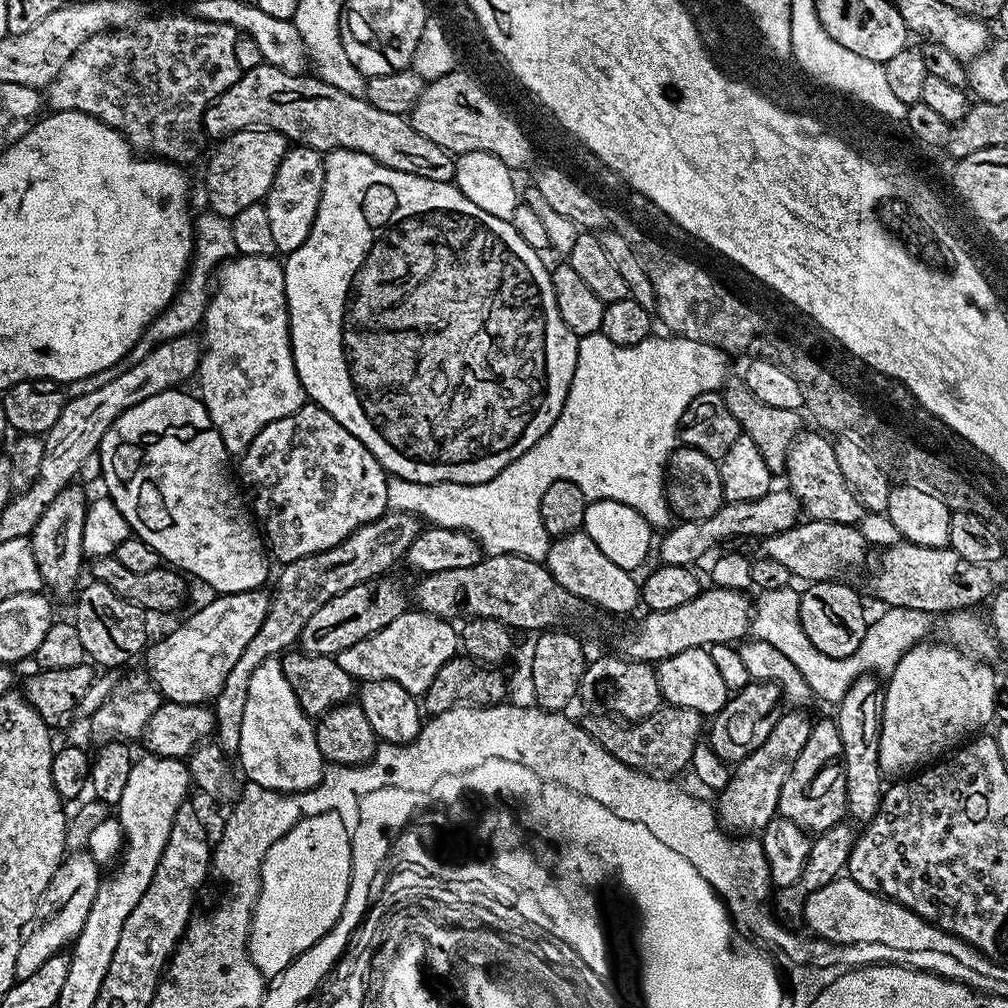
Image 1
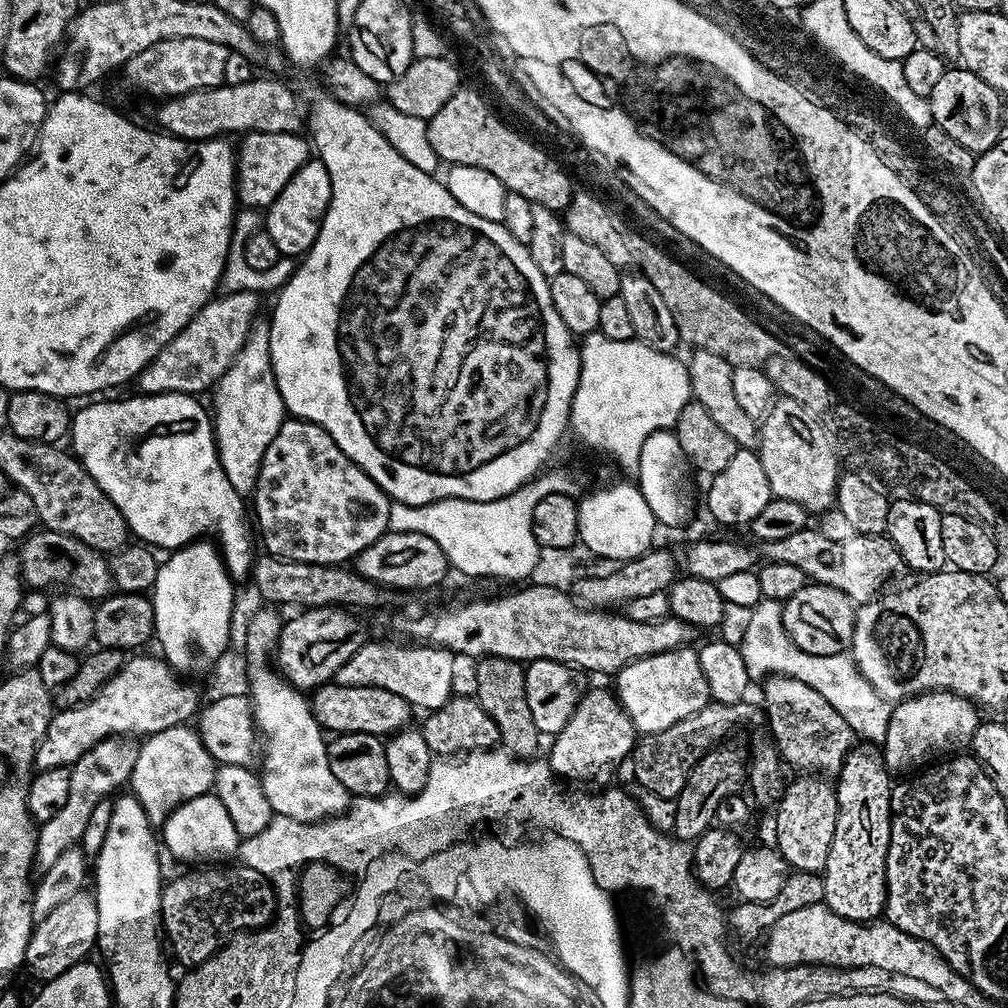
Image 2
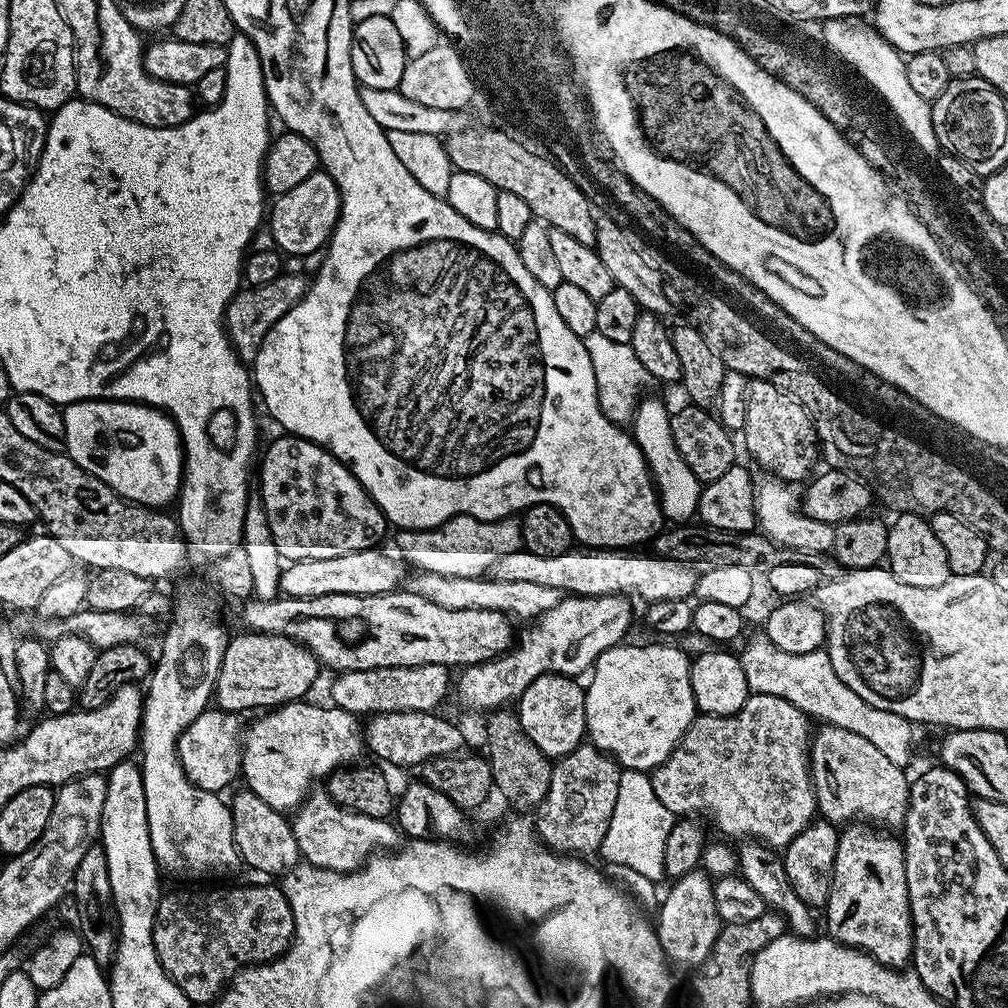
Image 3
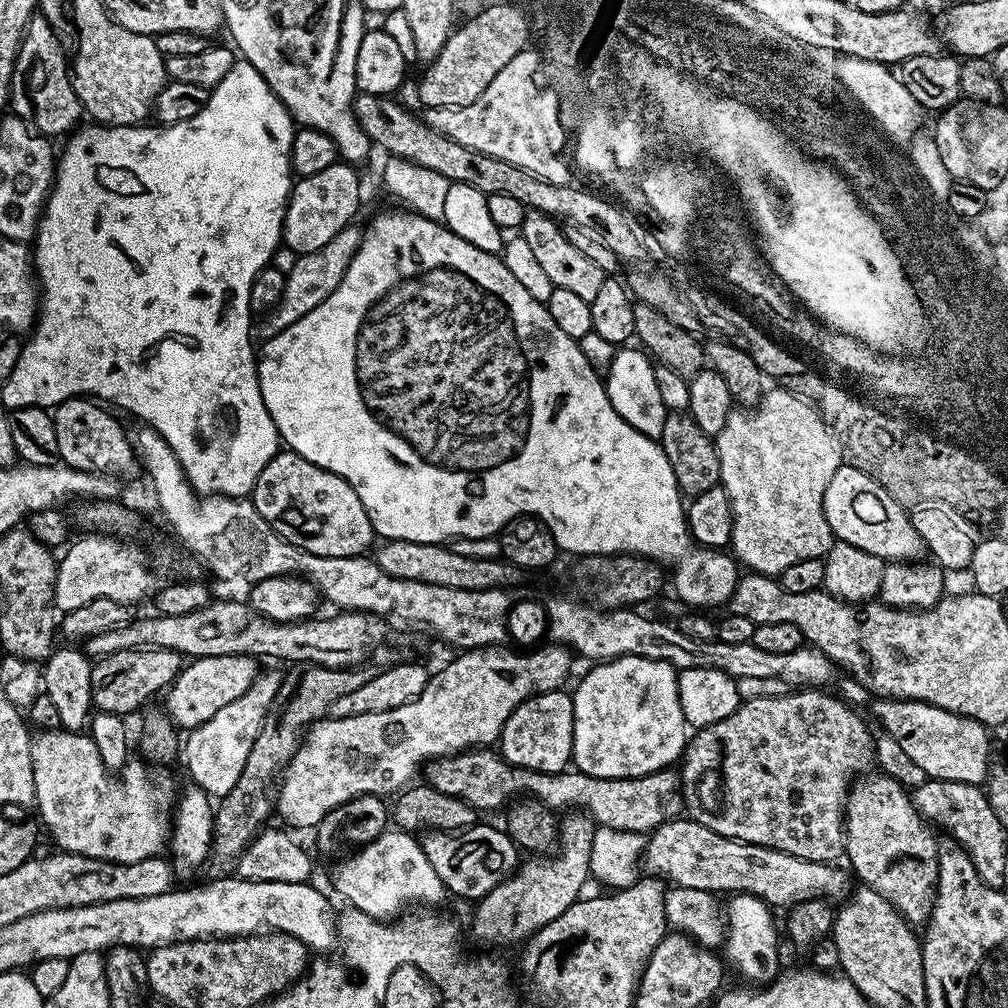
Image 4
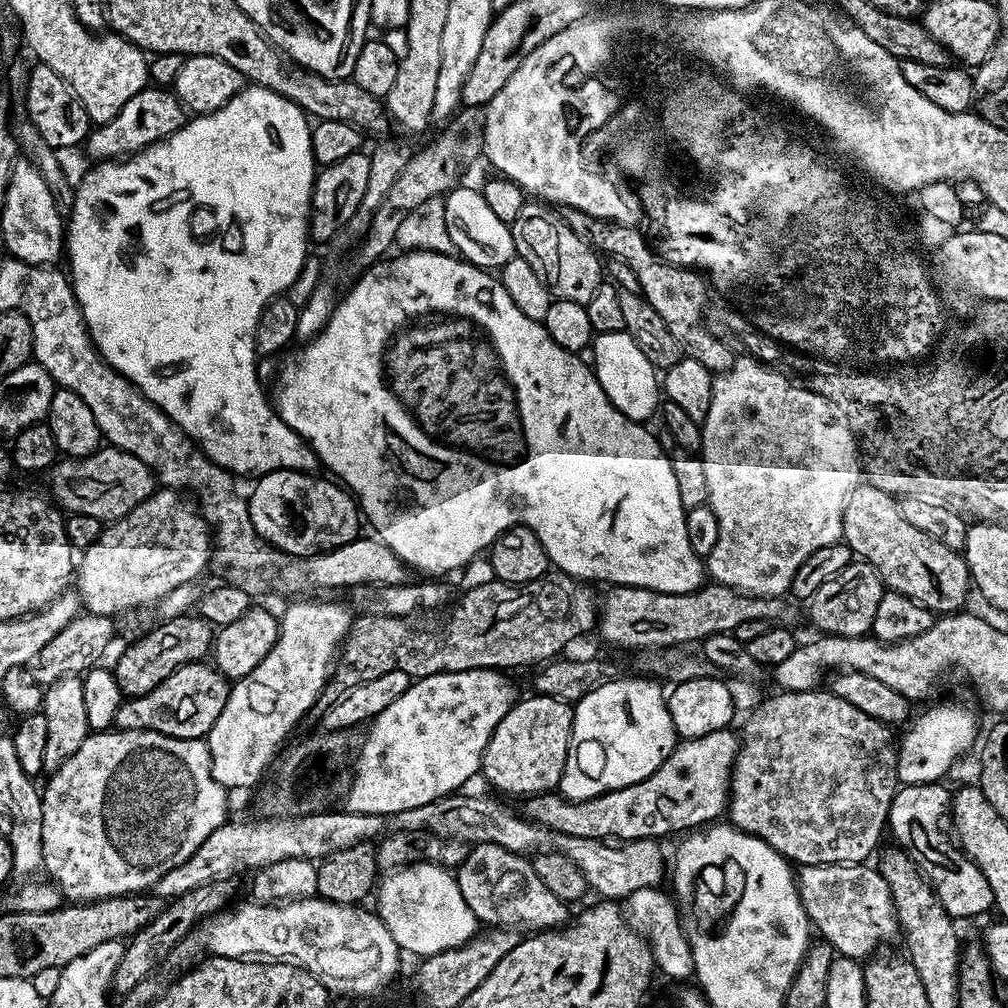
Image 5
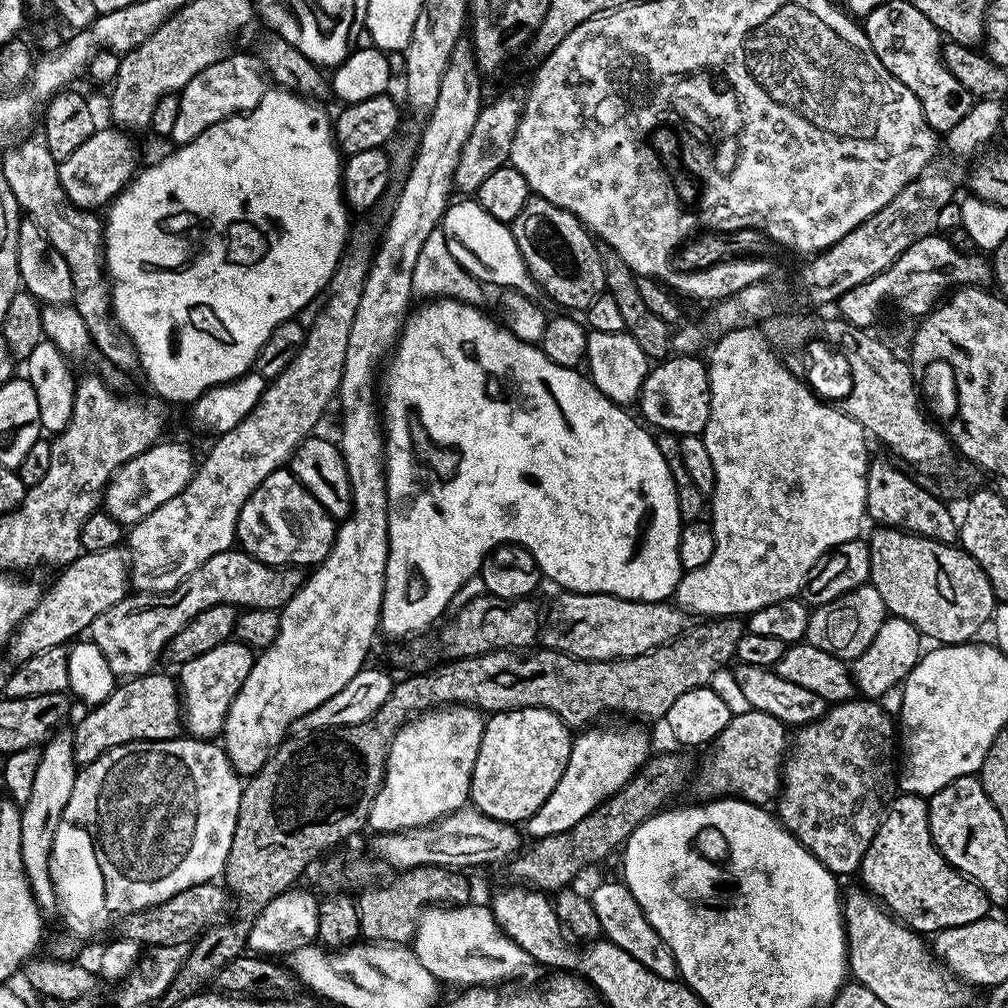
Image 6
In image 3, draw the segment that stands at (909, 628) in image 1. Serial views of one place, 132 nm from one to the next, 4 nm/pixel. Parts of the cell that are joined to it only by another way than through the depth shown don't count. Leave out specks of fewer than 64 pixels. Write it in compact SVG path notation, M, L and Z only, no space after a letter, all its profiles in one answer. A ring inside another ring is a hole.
M757 635L757 640L752 640L745 646L744 652L739 653L742 662L742 670L746 673L746 682L748 683L749 693L752 694L774 694L774 698L786 698L798 710L802 710L813 721L842 726L842 730L850 730L854 734L859 734L861 738L868 739L881 754L886 754L890 762L904 766L907 760L912 756L912 731L914 725L911 720L902 718L898 714L890 714L890 710L878 710L878 706L870 706L838 674L834 674L834 666L830 662L827 651L821 650L811 652L810 654L786 654L786 650L778 650L774 642L770 642L767 636Z

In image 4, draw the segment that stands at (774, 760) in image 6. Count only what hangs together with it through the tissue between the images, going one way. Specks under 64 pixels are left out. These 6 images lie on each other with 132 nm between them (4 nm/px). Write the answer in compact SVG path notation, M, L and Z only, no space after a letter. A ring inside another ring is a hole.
M481 746L429 760L422 769L422 776L429 788L464 800L480 814L496 812L500 807L511 805L515 796L524 796L520 798L531 798L553 810L586 810L602 828L651 834L685 811L680 777L671 767L621 780L594 778L575 770L535 772L529 768L515 768L504 761L499 751Z

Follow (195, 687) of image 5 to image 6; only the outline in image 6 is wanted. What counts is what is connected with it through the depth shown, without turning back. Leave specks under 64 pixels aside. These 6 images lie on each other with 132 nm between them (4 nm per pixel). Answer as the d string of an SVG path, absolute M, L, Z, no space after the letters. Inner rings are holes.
M161 670L147 672L144 676L134 676L117 683L116 688L101 704L89 707L88 712L80 720L80 725L72 732L72 745L77 765L83 766L94 762L106 750L114 750L114 746L122 746L139 740L175 740L182 732L182 697L178 684Z

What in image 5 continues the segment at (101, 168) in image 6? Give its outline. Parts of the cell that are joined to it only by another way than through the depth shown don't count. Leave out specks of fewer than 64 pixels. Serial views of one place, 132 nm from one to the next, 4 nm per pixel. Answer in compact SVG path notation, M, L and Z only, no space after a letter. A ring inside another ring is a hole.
M149 86L134 94L134 98L130 98L130 102L126 102L126 106L122 106L122 110L110 118L110 122L93 127L88 133L86 149L93 156L93 161L119 161L131 156L133 152L141 152L143 148L159 144L185 123L186 109L175 91L167 87Z

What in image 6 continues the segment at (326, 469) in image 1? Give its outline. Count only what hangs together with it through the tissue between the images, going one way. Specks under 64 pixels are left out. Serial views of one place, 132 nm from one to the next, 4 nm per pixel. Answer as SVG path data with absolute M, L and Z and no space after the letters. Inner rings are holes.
M281 470L266 477L242 506L236 538L243 551L267 564L315 566L332 549L337 527L334 517L297 482L291 471Z

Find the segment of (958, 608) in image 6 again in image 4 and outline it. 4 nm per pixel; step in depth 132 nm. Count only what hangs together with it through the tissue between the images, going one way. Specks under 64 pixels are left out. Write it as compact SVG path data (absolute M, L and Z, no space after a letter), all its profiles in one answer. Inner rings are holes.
M852 462L841 463L840 469L826 486L824 513L836 540L850 542L850 546L858 546L858 550L866 550L868 554L874 554L885 562L916 562L925 555L924 543L922 538L918 538L918 530L914 530L911 515L877 480L867 476Z

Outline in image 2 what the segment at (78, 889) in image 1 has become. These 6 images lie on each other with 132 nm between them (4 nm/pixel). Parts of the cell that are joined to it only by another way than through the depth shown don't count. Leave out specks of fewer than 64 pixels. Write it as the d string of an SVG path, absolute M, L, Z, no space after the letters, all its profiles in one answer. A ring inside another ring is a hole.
M83 890L71 895L66 902L59 903L54 907L50 914L46 915L41 921L34 924L32 936L28 939L26 946L26 954L24 955L23 967L28 968L28 972L34 979L39 982L47 982L58 978L58 974L66 974L66 970L70 970L70 966L81 963L85 959L84 956L88 951L93 951L96 944L96 935L98 934L98 906L96 905L96 897L91 891Z

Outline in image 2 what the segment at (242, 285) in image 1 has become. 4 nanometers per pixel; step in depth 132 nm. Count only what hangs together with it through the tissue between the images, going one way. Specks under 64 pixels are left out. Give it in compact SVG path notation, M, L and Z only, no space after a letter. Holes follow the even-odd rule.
M260 322L253 327L242 350L238 350L238 358L234 358L226 374L216 381L211 396L210 408L214 413L216 453L220 465L226 478L230 478L230 486L234 486L240 496L251 497L256 490L266 446L274 442L274 434L278 434L286 419L282 394L278 394L278 382L272 369L267 323Z

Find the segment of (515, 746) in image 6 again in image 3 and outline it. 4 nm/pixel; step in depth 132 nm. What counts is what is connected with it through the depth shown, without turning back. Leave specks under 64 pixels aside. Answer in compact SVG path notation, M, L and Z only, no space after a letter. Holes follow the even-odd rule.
M544 672L518 697L518 715L520 725L538 746L538 750L549 758L559 758L570 754L580 744L585 743L588 727L586 726L585 685L579 679L553 672Z

